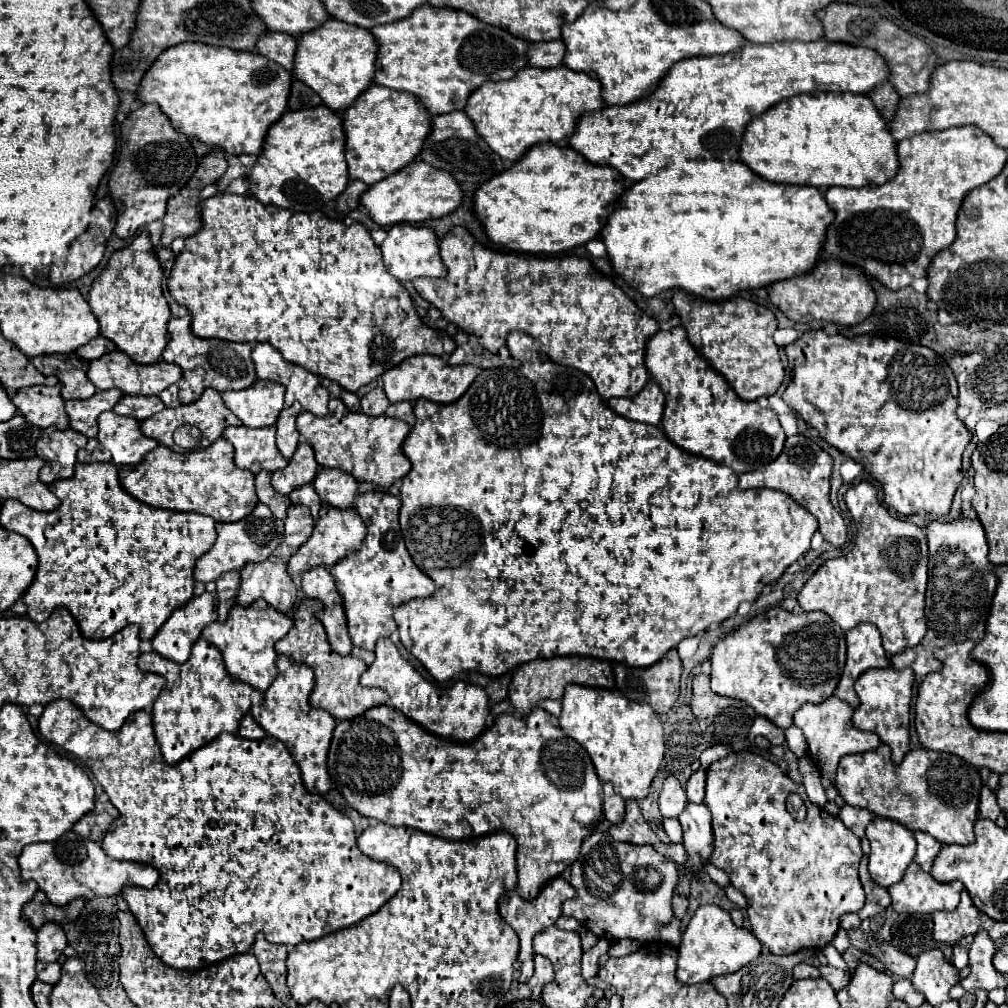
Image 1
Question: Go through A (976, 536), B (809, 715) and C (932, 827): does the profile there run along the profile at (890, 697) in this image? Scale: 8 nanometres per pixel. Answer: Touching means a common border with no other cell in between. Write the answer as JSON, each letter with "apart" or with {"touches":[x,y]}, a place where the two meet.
{"A":{"touches":[913,672]},"B":{"touches":[863,730]},"C":{"touches":[890,755]}}

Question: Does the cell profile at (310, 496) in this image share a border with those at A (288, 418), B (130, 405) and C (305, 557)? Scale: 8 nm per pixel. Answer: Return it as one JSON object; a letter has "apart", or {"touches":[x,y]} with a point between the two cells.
{"A":"apart","B":"apart","C":{"touches":[318,512]}}

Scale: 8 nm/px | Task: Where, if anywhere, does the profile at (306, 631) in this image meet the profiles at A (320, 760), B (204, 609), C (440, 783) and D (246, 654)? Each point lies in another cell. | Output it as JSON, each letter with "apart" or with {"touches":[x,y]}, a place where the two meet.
{"A":{"touches":[312,687]},"B":"apart","C":{"touches":[363,712]},"D":{"touches":[283,636]}}

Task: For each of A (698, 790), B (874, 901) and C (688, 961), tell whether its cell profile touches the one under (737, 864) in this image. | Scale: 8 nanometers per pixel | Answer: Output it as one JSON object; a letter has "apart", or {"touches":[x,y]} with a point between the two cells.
{"A":{"touches":[704,786]},"B":{"touches":[861,883]},"C":{"touches":[755,936]}}

